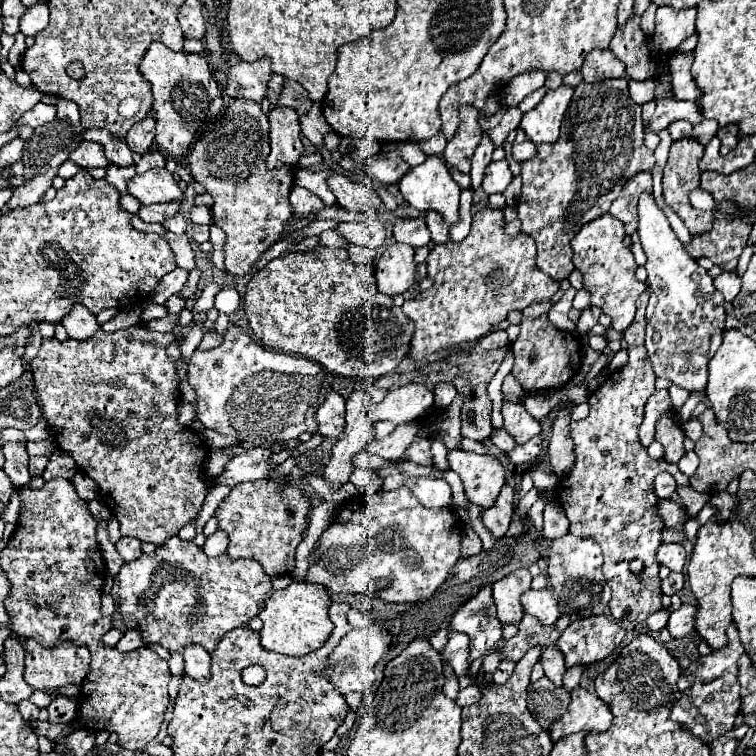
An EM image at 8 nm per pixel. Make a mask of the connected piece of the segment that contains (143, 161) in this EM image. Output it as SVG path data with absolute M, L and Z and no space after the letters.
M150 150L146 152L142 158L138 158L136 162L136 172L142 174L146 170L152 170L152 168L164 168L166 166L166 158L158 152L158 150Z

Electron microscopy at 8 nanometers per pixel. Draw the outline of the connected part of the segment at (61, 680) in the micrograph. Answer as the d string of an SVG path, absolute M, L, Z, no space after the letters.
M36 640L24 642L24 678L26 682L36 688L50 694L50 698L56 698L60 690L68 684L82 684L90 670L90 652L84 646L74 646L70 642L62 642L60 646L46 650Z

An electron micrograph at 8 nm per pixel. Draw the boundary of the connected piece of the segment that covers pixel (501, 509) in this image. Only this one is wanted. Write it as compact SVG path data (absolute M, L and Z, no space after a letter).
M504 486L496 504L486 510L484 520L484 524L496 538L502 538L506 534L512 520L512 508L514 508L514 490L510 486Z

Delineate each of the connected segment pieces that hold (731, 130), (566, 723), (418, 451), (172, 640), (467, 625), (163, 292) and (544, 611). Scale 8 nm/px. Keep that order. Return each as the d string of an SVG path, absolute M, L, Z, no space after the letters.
M730 124L730 126L724 126L724 128L720 128L718 130L718 138L722 140L722 148L720 148L720 154L722 156L726 156L730 150L734 150L736 148L736 144L738 144L738 126L734 126L734 124Z
M578 686L570 692L570 698L572 700L564 716L548 730L552 742L558 742L560 738L570 736L574 732L604 732L610 728L612 712L596 694L590 694L588 690Z
M414 438L414 442L406 448L404 456L410 460L410 462L416 462L420 466L432 466L432 454L430 454L430 442L428 440L418 440Z
M178 536L158 546L154 556L142 554L138 562L128 562L118 572L120 586L120 614L126 628L138 628L146 646L160 644L170 654L182 652L188 644L202 644L208 652L216 648L226 632L250 622L262 610L264 602L272 596L270 576L254 560L230 560L226 554L210 558L194 542L182 542Z
M484 586L462 608L456 610L450 628L470 638L470 658L488 654L502 638L502 624L496 616L492 586Z
M174 268L170 274L166 274L166 276L158 282L158 288L154 288L154 292L150 294L152 302L156 302L156 304L166 304L166 300L168 300L172 294L178 294L178 292L184 288L186 278L188 278L188 270L184 270L184 268Z
M548 588L524 592L522 606L524 606L526 614L536 616L546 626L552 626L560 618L558 602L556 602L556 598L552 596L552 592Z

